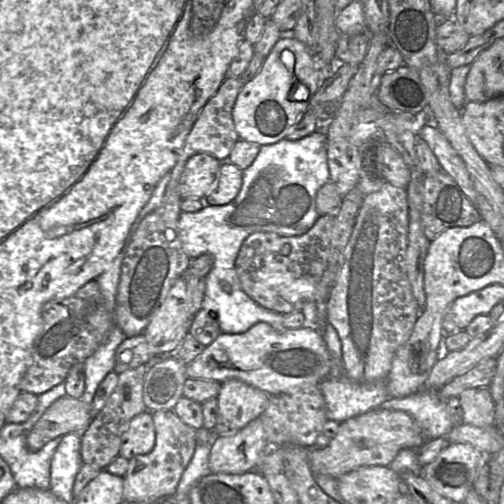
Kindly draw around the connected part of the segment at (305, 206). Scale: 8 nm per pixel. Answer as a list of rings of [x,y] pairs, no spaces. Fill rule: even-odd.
[[[315,131],[312,134],[306,137],[303,137],[299,140],[288,140],[284,138],[274,144],[260,146],[259,153],[257,154],[253,163],[248,168],[242,171],[243,171],[242,186],[237,196],[230,203],[225,204],[225,205],[204,204],[204,207],[200,211],[197,211],[197,212],[183,212],[182,211],[180,213],[178,228],[179,228],[179,235],[180,235],[182,248],[185,254],[190,259],[198,258],[203,254],[210,254],[213,257],[213,260],[214,260],[213,267],[210,270],[210,272],[207,274],[207,276],[205,277],[206,287],[205,287],[205,295],[202,301],[201,309],[206,310],[209,313],[211,311],[214,311],[217,314],[217,319],[215,318],[215,320],[217,320],[222,333],[224,334],[244,333],[247,330],[249,330],[253,325],[260,322],[268,323],[276,330],[288,330],[288,329],[285,329],[283,325],[282,314],[270,311],[260,306],[242,290],[241,284],[240,284],[240,281],[235,269],[235,261],[244,240],[252,233],[272,232],[283,237],[300,236],[300,235],[305,234],[317,221],[320,215],[316,209],[316,194],[320,187],[322,187],[325,183],[330,181],[330,174],[329,174],[329,169],[328,169],[328,164],[327,164],[327,136],[325,135],[325,131]],[[223,283],[229,284],[230,292],[226,292],[222,289],[221,285]]]

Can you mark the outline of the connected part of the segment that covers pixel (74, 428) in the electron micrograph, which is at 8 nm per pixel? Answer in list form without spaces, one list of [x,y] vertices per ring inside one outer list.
[[[64,395],[51,404],[30,433],[42,436],[45,444],[69,433],[78,433],[82,437],[92,419],[91,405],[81,399]]]

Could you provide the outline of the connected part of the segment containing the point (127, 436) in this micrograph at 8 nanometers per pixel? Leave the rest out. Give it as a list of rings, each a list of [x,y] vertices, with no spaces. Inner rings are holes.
[[[148,410],[135,416],[121,436],[119,456],[132,459],[150,453],[155,446],[155,425]]]

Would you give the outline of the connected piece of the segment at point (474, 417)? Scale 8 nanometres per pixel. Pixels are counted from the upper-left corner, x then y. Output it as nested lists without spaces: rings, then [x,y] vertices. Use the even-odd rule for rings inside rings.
[[[487,387],[464,390],[459,396],[462,408],[461,422],[476,426],[494,426],[495,403]]]

